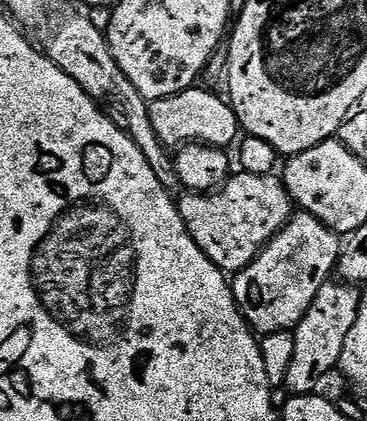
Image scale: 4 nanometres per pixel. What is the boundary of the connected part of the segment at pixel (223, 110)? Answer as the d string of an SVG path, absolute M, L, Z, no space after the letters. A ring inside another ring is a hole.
M194 86L179 94L149 101L151 126L155 126L155 134L159 134L166 146L214 144L217 148L228 149L229 143L238 139L239 125L232 104L224 95L216 96L201 87Z

